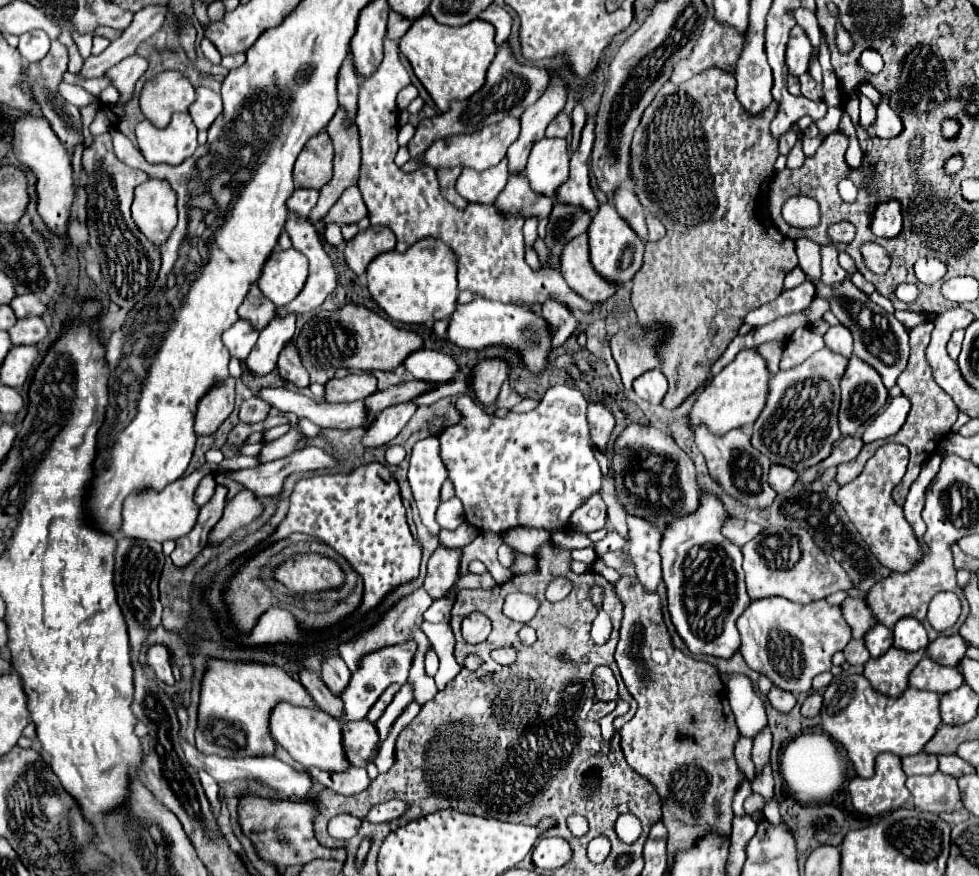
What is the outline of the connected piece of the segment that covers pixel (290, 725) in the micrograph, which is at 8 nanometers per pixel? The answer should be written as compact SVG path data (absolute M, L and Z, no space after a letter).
M279 703L271 713L271 733L275 741L305 769L317 767L327 773L341 773L351 767L343 749L341 723L321 709L303 709L289 703Z

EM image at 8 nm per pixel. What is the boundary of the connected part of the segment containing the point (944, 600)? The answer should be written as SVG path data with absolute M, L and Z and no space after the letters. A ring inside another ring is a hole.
M937 593L937 597L933 597L929 603L927 621L931 623L933 629L945 631L957 621L959 613L961 613L961 603L955 593Z

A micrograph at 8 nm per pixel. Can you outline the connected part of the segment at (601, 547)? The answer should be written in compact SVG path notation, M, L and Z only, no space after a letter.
M609 531L603 541L597 541L595 551L597 551L599 555L603 555L603 553L607 553L607 551L625 549L625 545L627 545L627 539L625 539L625 537L621 537L617 531Z

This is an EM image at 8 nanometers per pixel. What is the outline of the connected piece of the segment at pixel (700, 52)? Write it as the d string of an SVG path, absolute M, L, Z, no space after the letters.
M709 9L709 15L705 19L705 31L701 33L697 45L693 47L693 53L673 67L671 81L683 83L709 67L721 67L733 73L741 47L743 35L737 35L733 29L719 25L713 19L713 11Z

